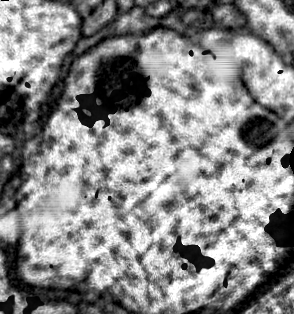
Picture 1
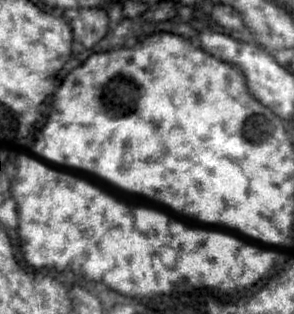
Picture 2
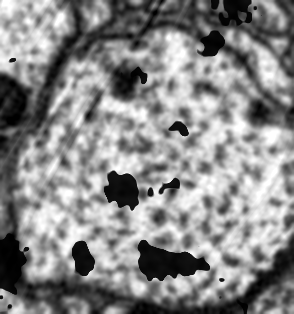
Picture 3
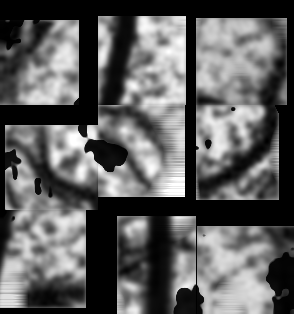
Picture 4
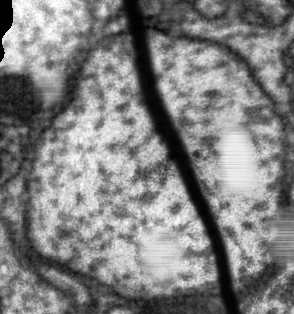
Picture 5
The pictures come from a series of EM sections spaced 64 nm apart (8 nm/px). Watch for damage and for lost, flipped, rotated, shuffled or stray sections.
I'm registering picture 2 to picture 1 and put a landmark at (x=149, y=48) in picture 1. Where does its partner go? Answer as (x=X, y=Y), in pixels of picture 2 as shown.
(x=145, y=59)

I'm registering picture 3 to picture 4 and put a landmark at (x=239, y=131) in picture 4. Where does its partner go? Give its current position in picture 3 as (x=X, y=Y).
(x=267, y=248)

